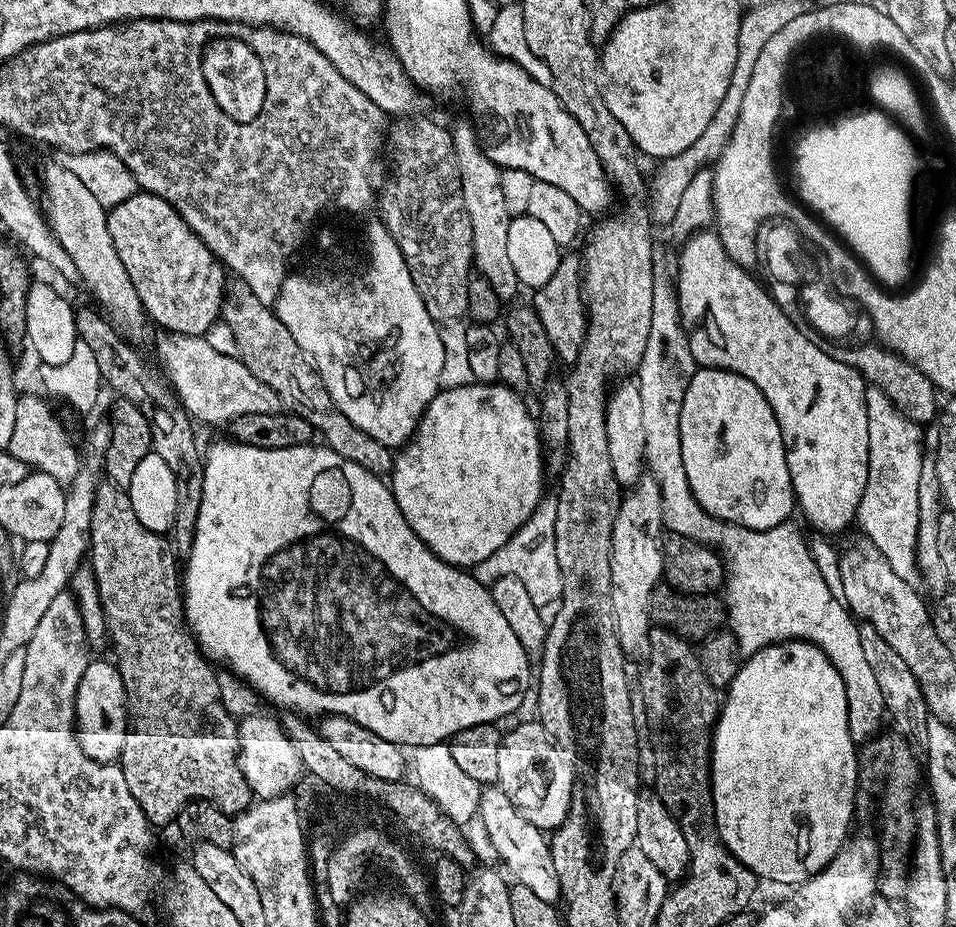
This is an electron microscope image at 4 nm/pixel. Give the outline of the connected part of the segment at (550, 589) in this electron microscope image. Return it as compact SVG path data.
M548 494L540 499L538 506L534 506L530 518L526 518L524 525L509 538L506 546L494 550L490 558L476 565L476 581L490 586L498 578L516 578L522 586L526 586L526 591L536 604L556 604L564 587L562 570L558 570L558 553L554 550L554 522L558 522L558 506L555 495Z

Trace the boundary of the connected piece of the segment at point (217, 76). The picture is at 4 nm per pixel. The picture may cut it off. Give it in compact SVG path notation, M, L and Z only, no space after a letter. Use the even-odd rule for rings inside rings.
M230 37L212 39L203 51L202 64L210 92L228 118L246 123L261 113L266 98L266 78L258 56L244 41Z

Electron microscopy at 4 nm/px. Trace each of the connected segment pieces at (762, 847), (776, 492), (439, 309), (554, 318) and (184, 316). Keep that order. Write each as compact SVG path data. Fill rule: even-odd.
M785 640L779 644L772 644L768 648L764 648L761 652L753 652L741 663L738 674L734 678L734 682L726 690L726 695L722 700L720 710L720 719L714 725L712 733L712 751L710 753L710 779L712 781L712 805L716 811L714 827L720 834L720 841L726 845L734 854L734 858L738 858L744 863L749 870L755 874L761 881L773 880L776 884L792 884L791 886L799 886L812 876L816 876L825 866L831 862L838 854L838 850L844 841L849 839L850 831L848 827L852 824L852 803L856 800L856 772L858 776L858 744L852 741L852 732L848 729L850 725L850 717L848 714L848 686L844 682L844 676L832 664L832 660L816 645L808 643L806 640Z
M697 367L690 386L686 386L686 398L682 398L680 433L682 462L690 478L690 490L710 515L750 530L770 530L791 517L788 515L792 508L794 512L797 503L784 453L784 439L771 406L754 382L724 368Z
M424 118L397 123L400 125L396 133L395 128L391 133L390 148L392 146L396 151L396 173L392 176L388 193L385 196L383 193L378 209L384 215L381 216L383 224L390 230L394 242L398 242L398 250L402 250L402 258L410 270L410 278L414 278L414 286L422 298L422 306L426 306L426 314L430 314L437 325L443 326L463 321L467 317L467 284L474 276L471 226L470 218L464 212L462 181L452 133L432 120L420 119Z
M561 255L558 270L550 274L550 282L535 289L533 296L536 297L530 300L530 306L536 311L538 322L542 322L546 330L546 338L550 340L550 346L556 351L557 361L561 365L564 363L565 366L575 364L578 354L582 354L584 335L588 329L581 257Z
M138 190L126 202L116 204L108 212L108 229L110 238L114 240L114 250L118 250L118 258L122 258L122 266L126 266L126 274L130 274L130 282L134 282L134 290L138 290L138 298L142 302L144 312L166 332L177 332L187 336L204 336L212 324L219 321L224 306L224 289L226 287L226 269L217 260L211 248L190 230L187 222L177 214L162 198L154 194Z

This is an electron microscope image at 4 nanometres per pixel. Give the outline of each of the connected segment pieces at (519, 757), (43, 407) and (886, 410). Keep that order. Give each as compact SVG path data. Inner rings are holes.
M535 719L503 733L498 750L498 770L495 783L504 791L506 798L534 826L542 830L555 830L572 811L574 769L547 730Z
M17 395L14 406L14 431L6 450L14 458L26 462L29 469L50 474L50 478L68 486L82 467L82 456L77 445L76 448L72 445L67 432L52 413L47 404L49 401L43 395L40 396Z
M872 386L866 394L866 430L870 430L870 454L866 490L856 511L859 531L882 550L882 558L890 562L890 570L913 586L921 583L920 568L916 563L918 542L918 482L924 456L924 432L892 405L882 390Z

